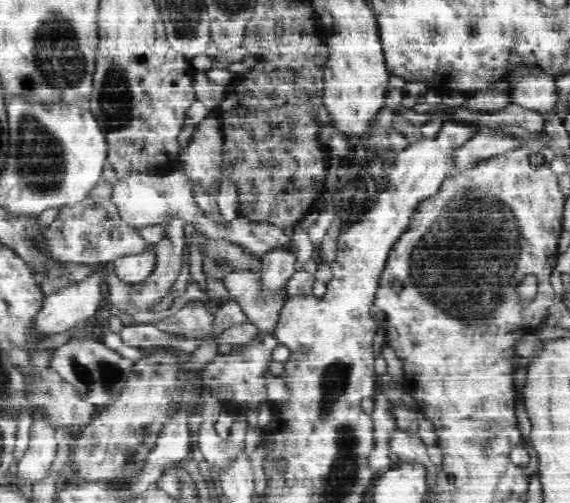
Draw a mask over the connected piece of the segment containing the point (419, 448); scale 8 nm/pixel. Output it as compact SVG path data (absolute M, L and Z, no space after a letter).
M396 425L396 429L392 429L392 433L386 439L386 446L388 451L396 453L400 461L421 461L429 467L429 487L434 487L434 479L437 471L434 465L428 458L426 453L427 445L424 445L421 435L419 433L410 433Z

